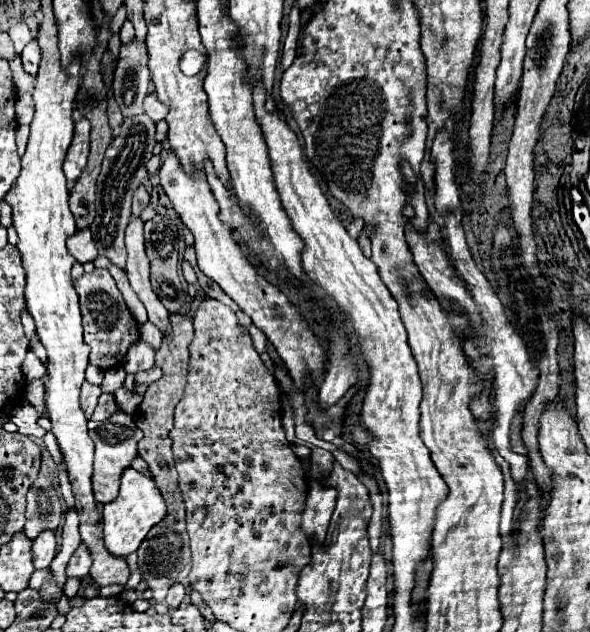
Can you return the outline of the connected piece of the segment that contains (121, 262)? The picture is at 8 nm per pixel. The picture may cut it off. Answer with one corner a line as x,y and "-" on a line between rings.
143,113
135,117
125,117
121,131
109,143
105,151
105,159
101,165
101,173
97,179
97,215
93,225
89,227
93,233
93,241
99,249
99,255
105,255
117,267
125,267
125,227
131,217
131,197
143,179
149,175
145,165
153,155
155,147
155,123

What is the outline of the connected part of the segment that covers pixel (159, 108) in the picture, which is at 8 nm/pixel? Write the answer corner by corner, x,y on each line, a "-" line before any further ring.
147,95
147,97
145,97
145,101
143,101
143,109
145,109
145,113
147,113
153,121
161,121
161,119
165,119
165,113
167,113
165,105
163,105
155,95

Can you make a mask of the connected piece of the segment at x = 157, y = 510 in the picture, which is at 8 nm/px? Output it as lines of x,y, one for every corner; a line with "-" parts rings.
125,469
121,475
121,489
117,499
103,505
103,531
105,531
105,547
111,555
127,557
137,551
149,529
165,517
165,501
161,491
157,489
153,477
143,475
135,469

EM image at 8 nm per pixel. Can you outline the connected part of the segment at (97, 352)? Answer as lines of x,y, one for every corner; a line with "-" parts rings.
95,269
91,275
83,275
75,281
75,291
81,299
81,317
83,317
83,337
91,347
89,363
99,369
121,367
127,349
139,341
139,323
129,313
121,291
115,285
115,279
107,269

